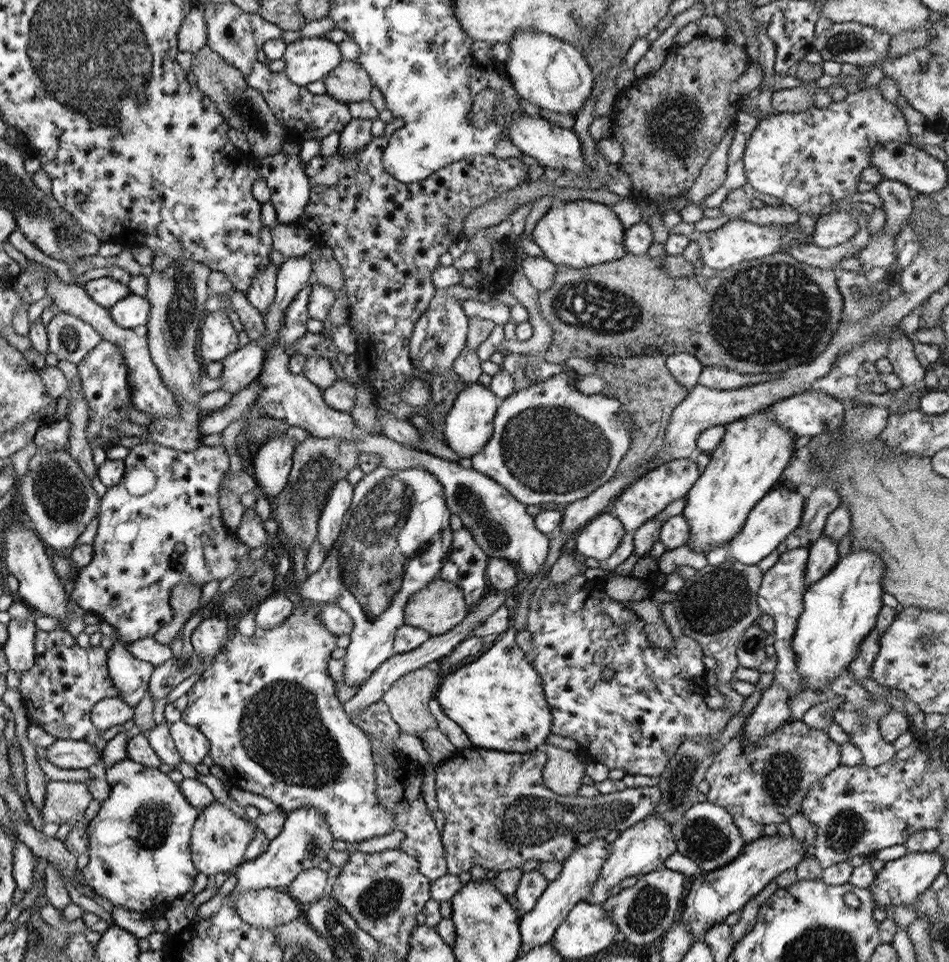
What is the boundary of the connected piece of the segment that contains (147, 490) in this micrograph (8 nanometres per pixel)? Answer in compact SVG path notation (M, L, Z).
M145 441L129 448L129 453L122 461L125 465L123 478L100 498L97 528L91 542L92 559L85 567L78 568L68 598L87 612L95 613L114 629L117 640L107 650L107 672L114 688L120 691L122 700L135 707L146 694L154 666L133 658L123 643L151 638L161 626L171 622L173 610L169 599L179 581L189 579L202 588L210 580L221 580L237 572L239 579L234 586L241 587L243 595L254 602L269 596L277 574L265 557L262 560L250 560L248 554L251 548L240 542L223 525L217 506L217 491L229 466L229 456L223 447L201 444L195 450L181 452Z

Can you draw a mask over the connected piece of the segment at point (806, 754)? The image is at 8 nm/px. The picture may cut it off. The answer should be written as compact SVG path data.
M800 721L785 724L754 742L744 738L743 733L739 732L736 738L731 738L716 753L703 776L703 780L709 784L709 789L705 793L706 800L726 809L740 831L741 842L745 841L747 844L763 836L763 826L783 823L797 813L813 782L821 780L825 774L829 774L829 770L840 766L839 758L840 746L830 740L825 731L813 730Z

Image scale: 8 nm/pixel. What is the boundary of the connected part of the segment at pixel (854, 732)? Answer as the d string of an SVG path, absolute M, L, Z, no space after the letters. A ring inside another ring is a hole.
M850 708L832 712L832 720L850 737L862 755L863 767L877 767L895 755L892 744L881 739L877 724L867 721Z

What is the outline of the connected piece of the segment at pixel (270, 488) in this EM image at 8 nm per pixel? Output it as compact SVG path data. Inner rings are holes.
M289 427L285 433L263 442L253 455L253 478L269 502L285 487L291 470L291 452L306 435L303 428Z

